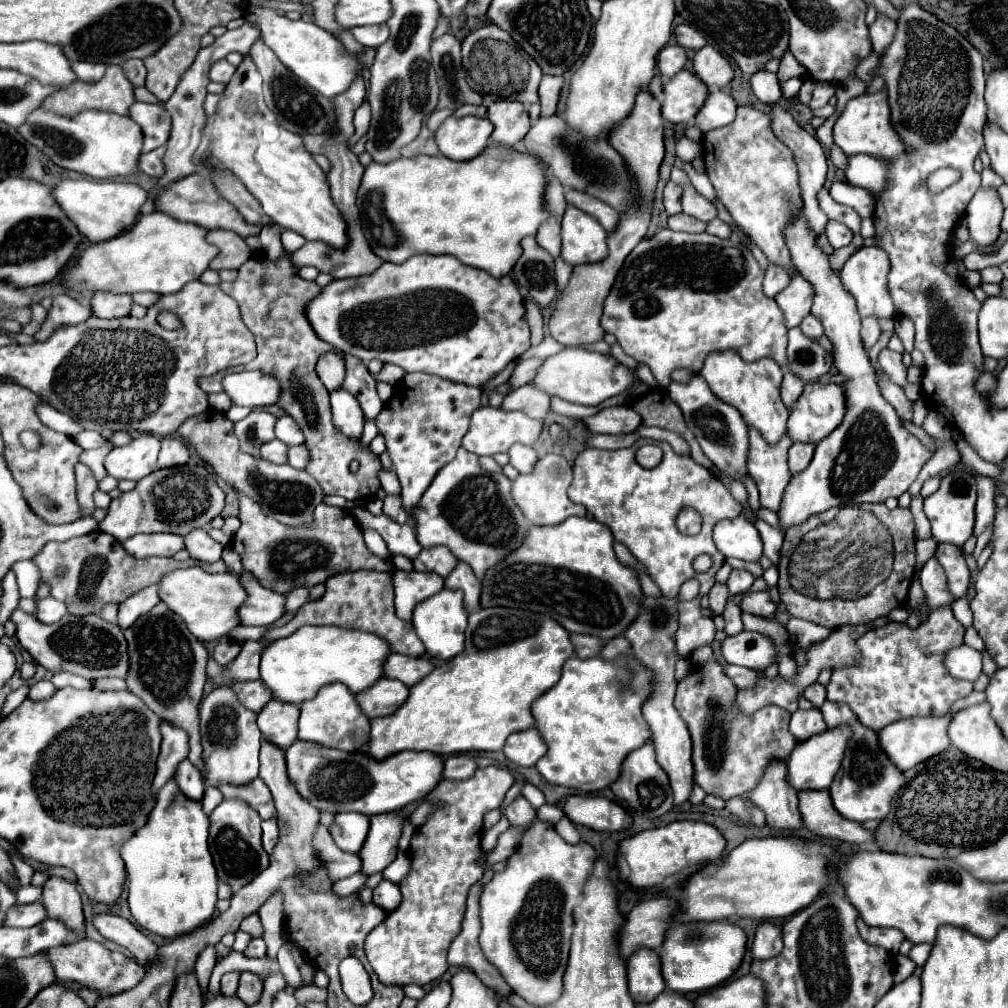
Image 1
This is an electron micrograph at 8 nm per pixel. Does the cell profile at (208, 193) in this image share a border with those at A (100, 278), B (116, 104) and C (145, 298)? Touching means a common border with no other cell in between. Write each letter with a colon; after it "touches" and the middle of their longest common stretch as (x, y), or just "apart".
A: touches (182, 220)
B: apart
C: apart

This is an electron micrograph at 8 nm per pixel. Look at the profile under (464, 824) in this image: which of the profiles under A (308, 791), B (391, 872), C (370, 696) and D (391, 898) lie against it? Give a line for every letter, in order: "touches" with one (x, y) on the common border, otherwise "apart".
A: touches (434, 788)
B: touches (409, 869)
C: apart
D: touches (401, 899)

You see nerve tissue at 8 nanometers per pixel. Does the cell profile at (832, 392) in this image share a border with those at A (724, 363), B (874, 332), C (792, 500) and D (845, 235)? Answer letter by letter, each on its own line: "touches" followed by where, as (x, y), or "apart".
A: touches (786, 422)
B: apart
C: touches (841, 421)
D: apart

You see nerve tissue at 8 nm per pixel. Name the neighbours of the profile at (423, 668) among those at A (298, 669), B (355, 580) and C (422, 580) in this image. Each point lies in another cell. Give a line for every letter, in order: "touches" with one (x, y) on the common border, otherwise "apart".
A: touches (384, 664)
B: touches (408, 655)
C: apart

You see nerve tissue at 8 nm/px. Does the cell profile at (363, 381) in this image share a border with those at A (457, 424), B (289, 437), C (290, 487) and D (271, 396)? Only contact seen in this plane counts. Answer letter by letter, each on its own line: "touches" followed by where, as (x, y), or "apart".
A: touches (379, 411)
B: apart
C: apart
D: apart

